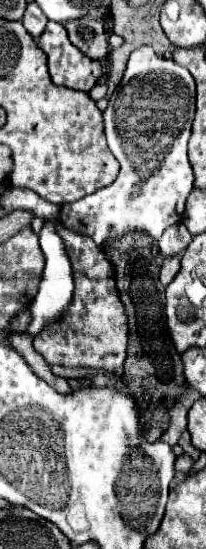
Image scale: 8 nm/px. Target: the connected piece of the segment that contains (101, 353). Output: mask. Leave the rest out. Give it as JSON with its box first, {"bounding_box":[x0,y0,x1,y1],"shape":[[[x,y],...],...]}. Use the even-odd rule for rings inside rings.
{"bounding_box":[33,224,129,372],"shape":[[[57,224],[55,230],[63,240],[71,260],[75,290],[73,300],[63,310],[61,318],[35,336],[33,348],[45,358],[49,366],[59,364],[65,368],[103,368],[117,372],[125,362],[129,330],[125,306],[121,304],[121,296],[115,284],[113,264],[109,264],[107,254],[101,252],[101,248],[97,248],[89,236],[67,230],[63,224]]]}

